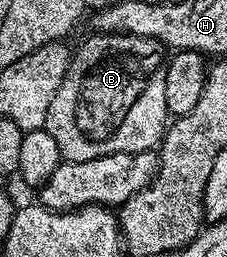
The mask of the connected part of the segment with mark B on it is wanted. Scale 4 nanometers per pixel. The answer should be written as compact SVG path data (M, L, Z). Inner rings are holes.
M92 33L92 36L71 56L68 72L50 101L43 130L54 137L61 160L66 163L94 161L110 153L142 153L159 148L166 128L170 123L166 105L166 66L165 56L160 56L161 44L154 39L137 35L105 35Z

